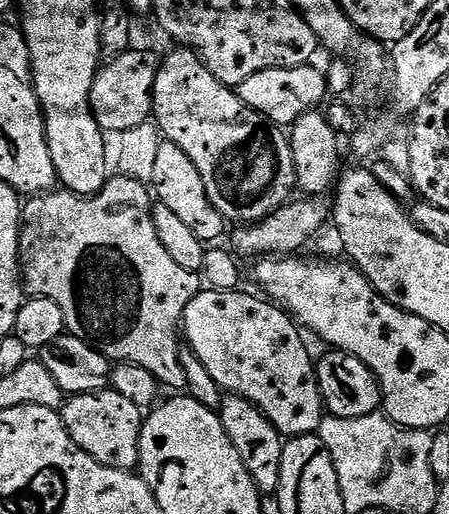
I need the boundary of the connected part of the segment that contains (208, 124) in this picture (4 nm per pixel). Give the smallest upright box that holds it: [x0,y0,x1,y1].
[153,45,298,225]

